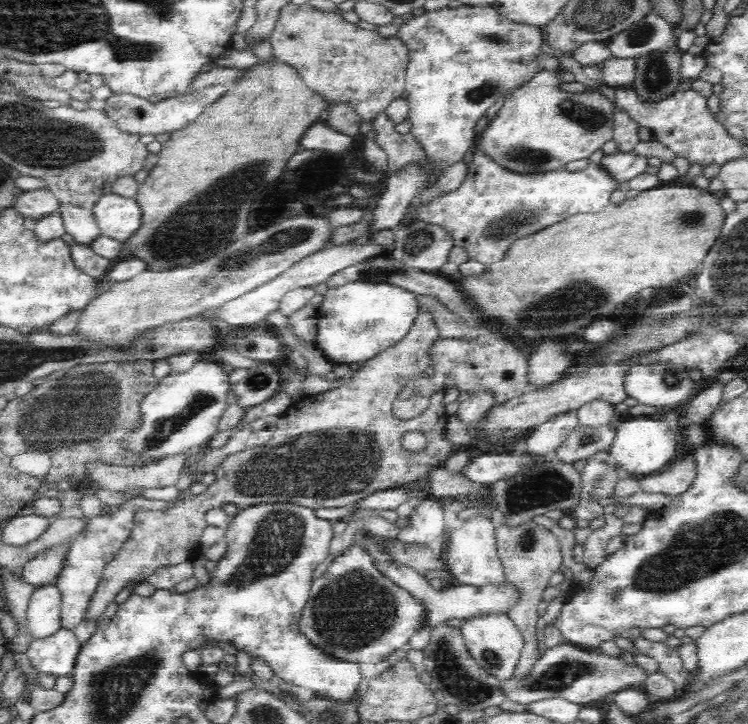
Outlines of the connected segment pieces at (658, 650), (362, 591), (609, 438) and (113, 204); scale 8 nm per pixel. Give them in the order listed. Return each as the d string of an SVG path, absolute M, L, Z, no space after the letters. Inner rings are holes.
M642 636L632 639L632 642L638 652L654 658L658 662L658 670L674 682L676 697L682 699L683 691L690 680L690 673L683 669L679 651L669 647L665 642L652 642Z
M354 540L353 544L342 555L336 557L332 561L321 577L313 580L309 592L309 599L301 611L301 617L297 624L299 630L302 631L303 636L307 639L307 642L312 644L315 648L318 648L318 651L323 652L323 654L333 656L334 659L343 660L343 662L364 662L364 664L372 662L372 664L376 664L376 662L382 662L382 660L390 656L392 652L408 647L410 637L414 635L414 632L418 631L418 628L422 628L422 624L425 623L425 611L424 606L418 602L410 592L398 588L392 580L386 578L383 574L380 574L380 571L375 567L375 564L373 564L373 558L368 554L364 554L362 548L355 543L356 540Z
M579 425L554 453L553 457L559 459L562 463L570 464L593 457L596 452L608 451L615 440L616 429L610 425L601 425L596 427Z
M110 192L99 199L92 212L101 235L123 244L141 225L142 210L135 197Z

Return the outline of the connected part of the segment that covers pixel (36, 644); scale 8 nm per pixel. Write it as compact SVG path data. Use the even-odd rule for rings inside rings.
M61 628L43 639L32 639L26 656L34 670L50 676L70 676L80 643L73 630Z

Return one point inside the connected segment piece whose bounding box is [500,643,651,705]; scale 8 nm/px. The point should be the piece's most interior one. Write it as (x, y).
(579, 676)

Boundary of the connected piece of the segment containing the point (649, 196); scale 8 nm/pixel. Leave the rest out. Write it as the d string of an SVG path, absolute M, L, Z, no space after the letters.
M658 186L655 189L644 191L638 194L632 200L624 200L618 206L612 206L610 203L602 212L598 214L576 214L569 216L562 222L553 224L552 226L531 234L530 236L514 241L510 248L505 252L502 260L496 261L486 268L481 275L462 275L458 274L458 284L462 288L462 292L470 298L470 302L494 324L502 324L510 330L516 330L526 342L542 342L542 340L549 340L555 337L571 337L576 330L584 329L600 316L612 314L614 308L622 306L626 300L630 300L632 296L636 296L638 292L642 292L644 288L664 288L672 282L682 280L682 276L688 276L696 270L698 262L702 260L702 256L706 256L706 252L712 248L714 240L718 238L718 232L723 227L726 214L721 208L720 194L714 194L708 190L702 190L695 186Z

